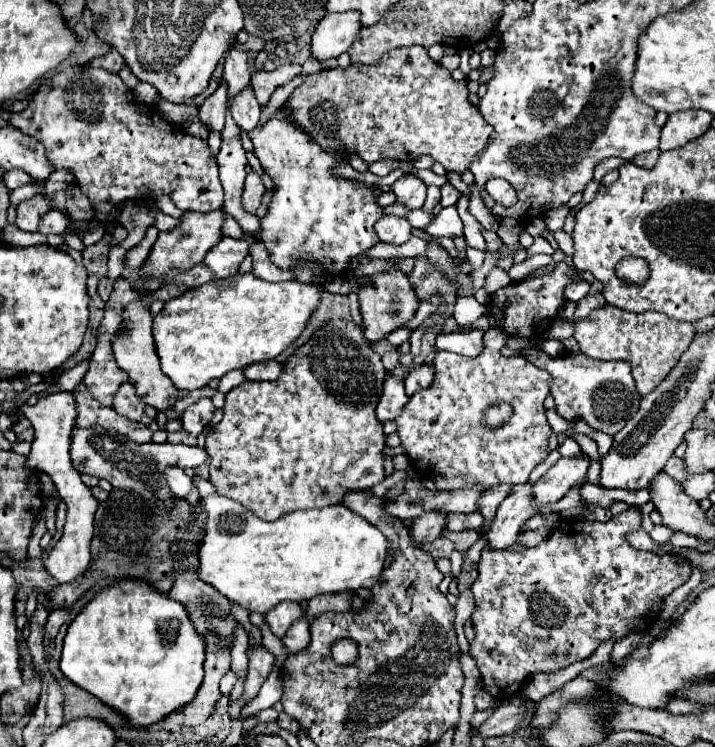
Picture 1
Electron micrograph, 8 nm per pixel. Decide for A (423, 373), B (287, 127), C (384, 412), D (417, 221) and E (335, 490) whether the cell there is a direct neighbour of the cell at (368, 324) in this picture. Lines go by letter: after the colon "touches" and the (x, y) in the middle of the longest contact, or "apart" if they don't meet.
A: apart
B: touches (338, 275)
C: apart
D: apart
E: touches (364, 335)

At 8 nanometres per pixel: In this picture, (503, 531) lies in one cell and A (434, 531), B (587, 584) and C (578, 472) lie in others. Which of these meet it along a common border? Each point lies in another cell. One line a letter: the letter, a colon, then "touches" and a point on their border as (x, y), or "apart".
A: apart
B: touches (500, 549)
C: touches (532, 496)

